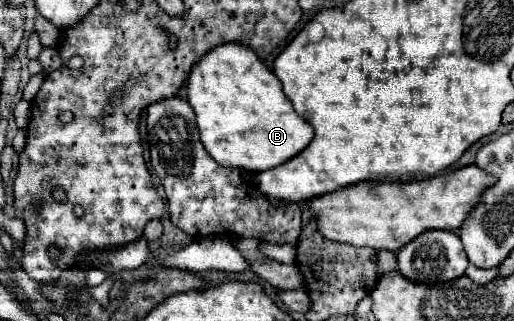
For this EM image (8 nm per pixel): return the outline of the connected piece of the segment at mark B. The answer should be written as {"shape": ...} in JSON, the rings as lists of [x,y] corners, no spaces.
{"shape":[[[237,43],[215,47],[193,67],[187,95],[197,115],[201,143],[225,167],[257,173],[273,169],[299,155],[315,135],[313,127],[295,113],[275,73],[251,49]]]}

